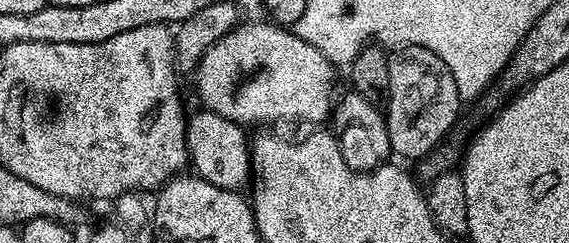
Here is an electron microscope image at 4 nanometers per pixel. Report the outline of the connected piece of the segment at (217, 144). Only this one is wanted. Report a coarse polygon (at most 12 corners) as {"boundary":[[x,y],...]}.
{"boundary":[[191,114],[186,147],[195,176],[247,190],[252,150],[245,126]]}

